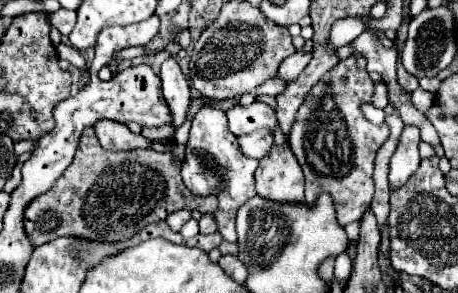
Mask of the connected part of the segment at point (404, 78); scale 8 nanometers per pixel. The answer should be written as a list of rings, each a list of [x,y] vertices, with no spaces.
[[[400,61],[397,62],[397,77],[399,84],[404,89],[408,89],[411,92],[412,89],[418,88],[418,79],[415,76],[409,74]]]

